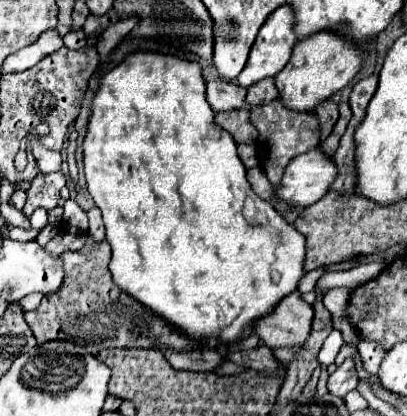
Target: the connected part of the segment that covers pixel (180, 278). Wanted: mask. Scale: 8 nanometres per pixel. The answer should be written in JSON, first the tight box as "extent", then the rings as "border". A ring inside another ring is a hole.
{"extent":[83,51,305,349],"border":[[[133,51],[129,53],[115,69],[103,75],[99,81],[99,89],[95,91],[95,97],[91,101],[91,115],[87,121],[87,133],[83,141],[83,169],[85,169],[85,179],[87,179],[87,189],[95,201],[95,205],[103,213],[103,223],[107,229],[107,241],[113,249],[113,257],[109,263],[109,271],[113,275],[115,285],[119,285],[123,291],[133,295],[137,301],[153,309],[157,315],[165,317],[169,323],[173,323],[177,329],[183,333],[187,331],[189,335],[209,341],[209,349],[215,349],[217,345],[223,343],[233,343],[243,337],[245,331],[251,329],[251,325],[273,311],[273,307],[291,291],[297,289],[299,279],[303,277],[303,261],[305,261],[305,237],[289,225],[275,209],[271,203],[259,199],[245,175],[245,167],[241,159],[237,157],[237,145],[233,137],[221,129],[219,125],[215,127],[213,123],[213,109],[209,107],[205,99],[205,81],[201,75],[201,67],[195,61],[187,59],[177,59],[173,55],[157,55],[153,51]],[[253,199],[255,209],[259,211],[257,225],[249,225],[245,219],[245,201]]]}

